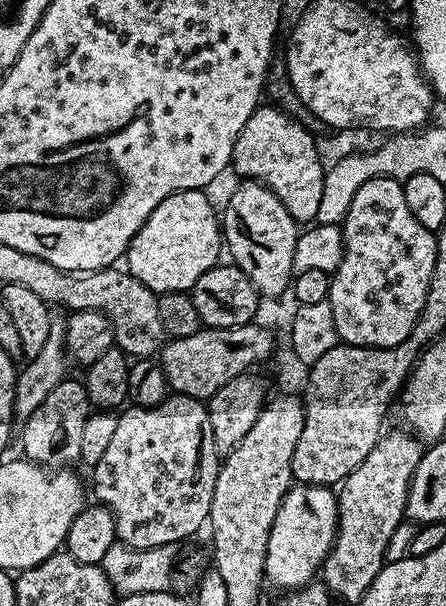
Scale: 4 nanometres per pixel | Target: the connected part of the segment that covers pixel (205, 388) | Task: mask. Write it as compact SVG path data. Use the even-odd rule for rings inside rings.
M250 321L246 326L215 330L199 328L192 336L170 338L163 345L156 361L162 375L166 377L167 387L174 394L208 400L220 392L228 380L247 373L266 357L269 359L275 350L275 333Z

